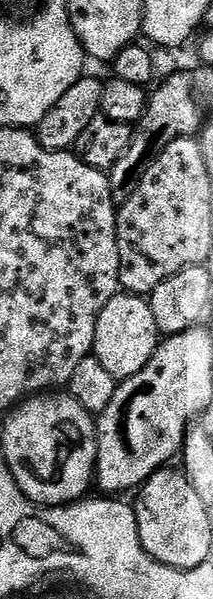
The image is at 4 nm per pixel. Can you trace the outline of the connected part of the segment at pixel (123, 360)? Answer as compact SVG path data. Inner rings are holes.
M119 292L115 298L108 300L108 304L104 304L104 312L100 312L100 320L96 320L93 357L98 358L100 364L104 364L104 368L108 368L108 372L112 372L114 378L121 380L136 376L136 372L140 372L140 368L144 368L144 364L148 364L148 360L152 360L159 345L160 335L156 328L156 319L152 316L152 308L145 297Z

